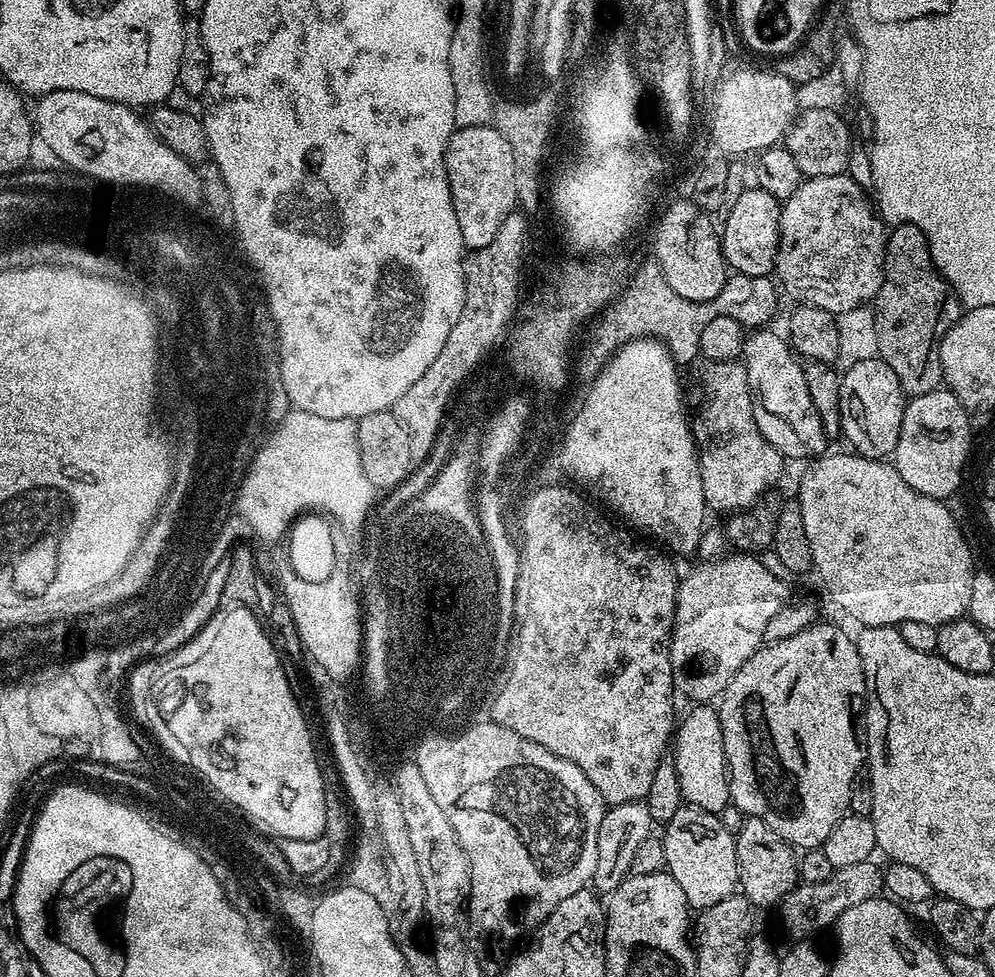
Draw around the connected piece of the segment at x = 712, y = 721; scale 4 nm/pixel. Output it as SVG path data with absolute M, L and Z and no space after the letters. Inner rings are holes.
M696 702L688 713L679 717L674 728L674 747L670 762L676 767L680 795L685 805L707 812L720 813L729 807L728 759L724 753L724 735L719 711L711 703Z

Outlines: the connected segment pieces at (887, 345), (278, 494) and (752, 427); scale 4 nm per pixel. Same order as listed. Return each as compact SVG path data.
M897 224L889 231L888 249L884 251L884 281L882 282L882 290L876 295L874 307L876 307L876 317L873 318L872 324L876 327L876 348L879 359L886 362L886 366L890 366L890 370L894 370L894 374L898 374L898 382L904 388L905 393L916 394L916 380L920 380L920 368L924 368L924 356L928 356L928 340L938 340L938 330L936 327L940 324L940 315L944 312L944 299L950 296L950 285L947 280L941 276L932 262L932 255L928 249L928 243L925 242L924 236L913 228L910 224Z
M294 415L284 424L282 428L276 433L275 439L267 444L262 452L255 459L255 468L252 468L251 476L248 476L248 482L244 486L243 500L239 503L239 507L243 508L247 521L251 521L253 532L259 536L275 537L279 542L283 541L289 535L289 529L295 523L297 517L301 514L307 513L309 510L319 510L321 513L327 514L337 525L345 523L360 525L360 520L366 520L366 516L373 510L377 503L378 492L377 485L372 483L371 478L368 477L364 469L364 463L360 457L360 443L356 437L357 421L355 419L343 416L340 420L321 420L316 419L316 416Z
M704 362L696 376L696 401L690 404L692 436L700 454L700 473L704 487L704 502L709 509L731 514L751 508L756 500L784 472L784 460L779 448L775 448L758 430L756 406L748 385L748 371L740 362Z

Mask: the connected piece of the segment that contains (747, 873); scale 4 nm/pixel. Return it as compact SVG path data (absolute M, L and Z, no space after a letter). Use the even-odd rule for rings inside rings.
M745 819L742 834L736 836L738 888L749 904L757 909L779 905L798 883L798 856L766 822ZM760 907L760 908L759 908Z

